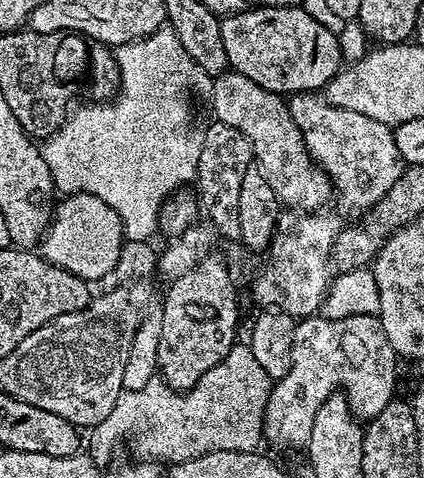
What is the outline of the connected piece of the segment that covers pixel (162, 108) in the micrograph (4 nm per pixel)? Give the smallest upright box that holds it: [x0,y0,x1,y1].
[41,26,201,241]

